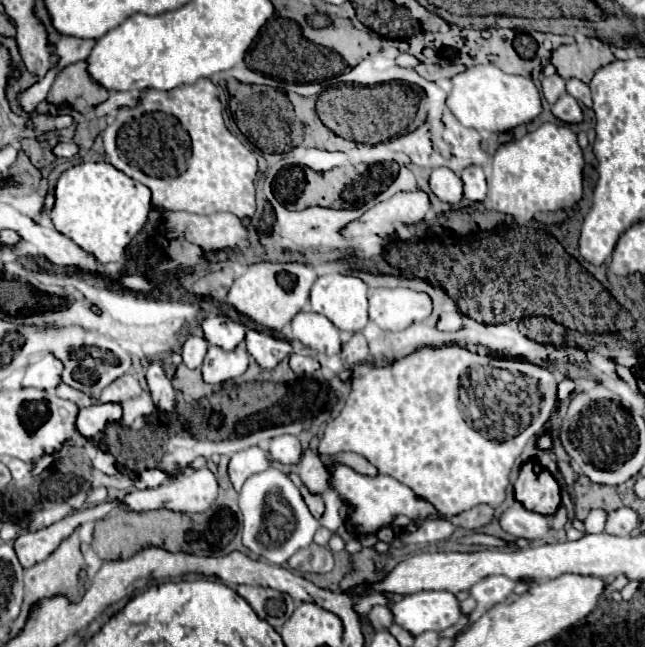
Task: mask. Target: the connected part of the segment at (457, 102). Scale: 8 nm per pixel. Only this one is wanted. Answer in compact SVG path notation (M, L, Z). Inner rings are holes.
M475 65L467 71L455 75L453 91L447 97L447 107L453 115L471 129L487 129L495 133L511 131L523 123L533 121L541 111L541 97L535 83L523 75L509 75L503 73L495 65Z

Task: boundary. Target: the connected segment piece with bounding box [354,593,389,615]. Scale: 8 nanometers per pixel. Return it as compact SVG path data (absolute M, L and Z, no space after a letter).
M370 593L359 598L354 603L354 609L360 615L368 612L375 605L388 605L388 599L380 593Z

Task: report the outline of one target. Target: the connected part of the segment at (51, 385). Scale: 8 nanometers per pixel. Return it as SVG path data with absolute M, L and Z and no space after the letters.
M47 353L45 357L41 357L41 361L27 367L23 377L23 387L55 391L55 387L61 383L61 373L63 373L63 363L53 353Z

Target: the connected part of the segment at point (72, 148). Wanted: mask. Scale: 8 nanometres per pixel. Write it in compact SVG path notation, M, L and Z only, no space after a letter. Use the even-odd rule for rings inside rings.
M57 143L53 147L53 155L55 157L65 157L65 159L71 159L77 151L79 151L79 147L75 143Z

